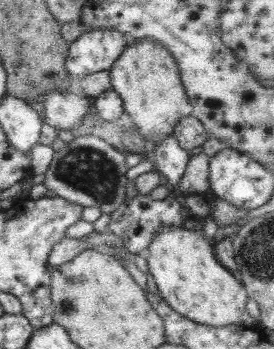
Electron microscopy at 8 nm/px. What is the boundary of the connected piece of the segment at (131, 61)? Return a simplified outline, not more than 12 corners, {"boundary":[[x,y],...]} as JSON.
{"boundary":[[143,38],[116,59],[111,89],[148,144],[191,114],[171,52]]}

